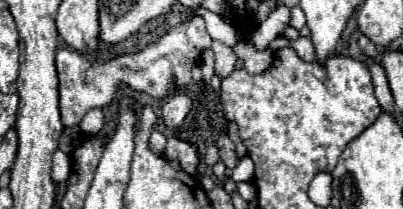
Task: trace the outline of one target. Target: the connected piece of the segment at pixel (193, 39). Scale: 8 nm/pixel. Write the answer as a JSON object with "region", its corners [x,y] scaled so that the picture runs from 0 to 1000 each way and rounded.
{"region":[[[476,81],[471,100],[422,139],[387,206],[337,254],[298,263],[268,301],[228,301],[179,234],[144,234],[139,330],[149,368],[149,550],[159,608],[194,598],[208,541],[233,512],[263,512],[303,407],[333,435],[357,435],[377,464],[412,464],[432,426],[462,426],[471,397],[471,330],[496,301],[501,244],[521,215],[526,187],[506,129],[506,91]]]}

